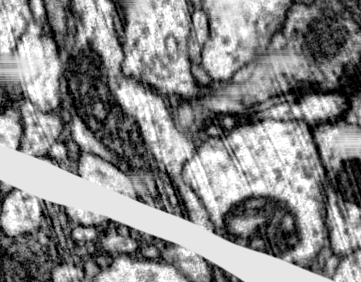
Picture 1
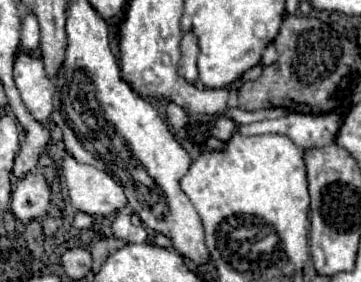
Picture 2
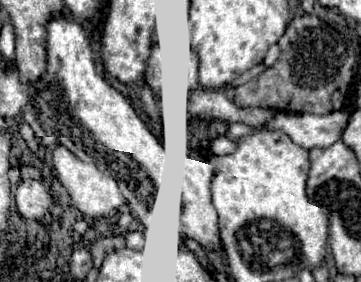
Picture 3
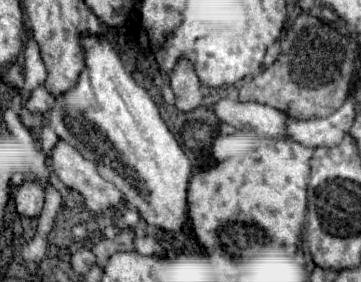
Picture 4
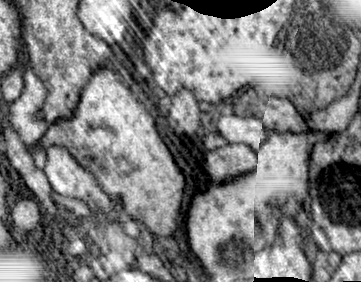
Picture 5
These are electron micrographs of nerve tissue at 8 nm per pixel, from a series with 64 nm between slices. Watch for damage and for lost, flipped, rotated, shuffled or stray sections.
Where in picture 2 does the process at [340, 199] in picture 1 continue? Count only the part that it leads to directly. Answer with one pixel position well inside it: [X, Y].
[341, 208]

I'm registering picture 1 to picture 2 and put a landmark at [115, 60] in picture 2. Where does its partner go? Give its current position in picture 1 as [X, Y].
[124, 46]

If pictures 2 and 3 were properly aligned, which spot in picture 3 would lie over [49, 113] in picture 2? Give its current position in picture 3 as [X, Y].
[22, 110]

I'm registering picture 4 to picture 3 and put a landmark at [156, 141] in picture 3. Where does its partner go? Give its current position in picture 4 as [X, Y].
[177, 144]

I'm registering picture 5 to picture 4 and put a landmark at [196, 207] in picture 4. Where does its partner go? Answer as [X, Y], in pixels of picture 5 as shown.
[192, 220]

